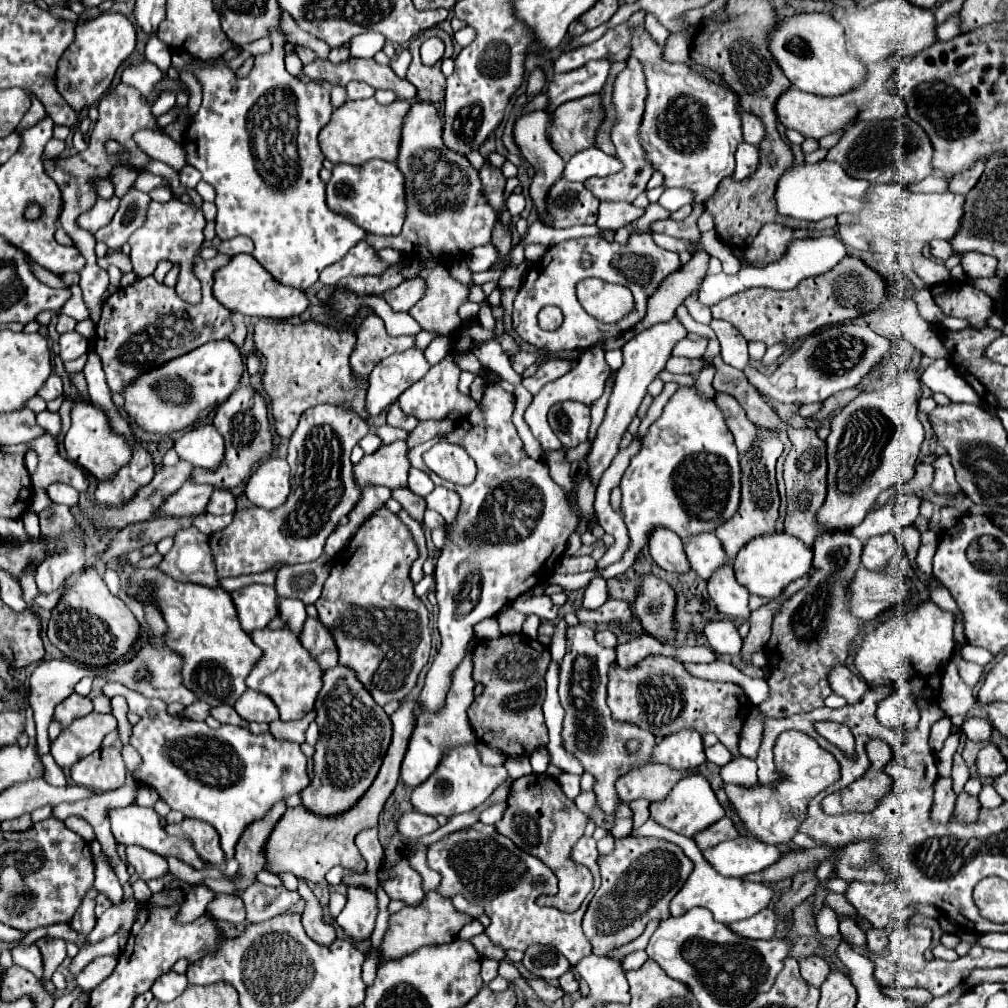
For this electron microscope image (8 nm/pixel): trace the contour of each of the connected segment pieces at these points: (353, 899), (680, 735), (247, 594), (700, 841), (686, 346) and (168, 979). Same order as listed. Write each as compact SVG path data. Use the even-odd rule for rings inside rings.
M349 886L347 904L337 916L337 924L357 940L367 938L375 928L377 916L377 894L365 886Z
M681 730L663 738L647 760L647 764L667 764L673 770L697 770L703 762L703 740L695 730Z
M249 584L231 592L239 624L245 632L265 628L277 616L277 594L273 586Z
M721 818L721 820L715 822L711 828L701 830L699 834L695 834L693 840L697 842L699 850L707 850L709 846L715 846L715 844L719 844L719 842L723 842L723 840L733 840L733 838L737 838L737 836L739 836L739 834L737 834L735 826L731 824L731 820L729 820L729 818Z
M699 338L699 340L681 340L675 348L673 348L673 356L685 356L685 358L701 358L703 352L707 348L707 338Z
M167 972L163 974L151 988L153 996L161 1002L171 1002L175 1000L183 990L187 988L187 976L185 974L177 974L177 972Z

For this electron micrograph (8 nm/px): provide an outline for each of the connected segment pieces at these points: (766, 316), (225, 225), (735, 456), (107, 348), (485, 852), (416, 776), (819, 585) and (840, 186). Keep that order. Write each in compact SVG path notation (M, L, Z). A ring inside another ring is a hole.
M843 258L831 272L805 278L793 290L771 290L771 288L749 288L745 292L733 294L711 306L713 318L731 322L745 340L761 340L767 346L787 342L789 348L797 340L815 332L821 326L853 320L861 314L875 310L885 298L885 284L877 272L867 268L859 258Z
M269 30L269 40L273 48L267 54L255 56L255 66L251 74L243 80L235 78L235 74L225 66L223 60L215 66L205 68L201 66L201 62L195 62L187 52L173 52L173 66L193 68L199 82L203 84L203 104L187 128L183 146L187 150L187 164L195 166L203 174L203 180L215 186L217 190L217 198L215 198L217 236L221 240L235 238L237 234L249 236L255 244L255 250L253 250L255 260L275 280L279 280L285 286L293 286L297 290L307 290L319 280L319 274L327 266L339 262L349 252L351 246L363 240L365 230L361 226L355 226L355 222L351 222L347 216L335 214L325 204L325 182L319 178L319 170L323 168L325 156L319 148L317 134L329 122L331 112L333 112L329 90L315 82L301 82L299 78L291 76L285 70L285 64L283 64L285 36L279 30ZM267 90L291 90L291 94L295 94L295 114L299 114L299 134L295 138L295 146L299 146L299 178L295 178L291 186L279 186L279 190L271 190L271 186L267 186L267 182L259 178L259 170L255 170L255 154L251 154L251 134L247 134L247 110L251 110L251 106L255 106L255 98L263 98Z
M693 386L679 388L665 404L663 414L649 426L645 446L631 460L619 484L623 492L621 510L631 538L629 550L619 562L604 570L567 575L555 573L549 581L558 581L561 587L575 592L586 587L595 576L609 580L625 572L635 562L641 548L647 546L647 536L655 526L673 530L681 540L699 532L713 532L727 522L739 506L739 474L739 452L723 414L713 400L697 396Z
M225 254L195 262L195 276L203 286L203 300L199 306L181 302L181 298L175 294L175 288L157 282L153 276L137 278L131 286L117 290L103 302L101 318L95 326L95 352L103 362L107 384L113 394L123 394L125 386L129 386L129 382L135 382L143 374L143 366L135 366L133 358L129 362L121 362L121 354L127 352L129 356L149 356L149 370L153 370L211 340L223 340L233 332L229 320L231 312L223 308L211 292L213 272L227 262L229 256Z
M475 822L469 828L443 836L439 842L429 846L427 866L443 876L441 884L437 886L441 896L453 898L455 894L461 894L471 904L485 908L487 916L491 918L491 926L485 928L485 934L505 950L513 948L525 952L527 946L533 944L555 946L555 950L559 950L559 954L563 954L571 966L591 954L591 944L581 932L581 918L593 894L589 894L583 902L583 908L573 914L537 906L537 890L541 892L556 887L556 876L539 858L519 850L509 838L501 836L495 826ZM537 877L544 883L535 884Z
M471 640L471 646L467 646L467 654L463 656L463 662L459 662L459 666L453 670L451 674L451 686L445 698L445 706L443 710L423 710L423 706L419 704L415 708L415 730L409 738L409 746L401 764L401 780L415 788L419 786L423 780L427 780L431 776L431 772L435 770L435 766L439 764L443 750L449 746L459 746L465 742L477 742L469 722L465 722L467 716L467 708L473 702L473 692L475 692L475 680L471 676L473 672L473 662L471 662L471 650L475 646L475 640Z
M835 532L835 534L821 534L815 538L813 544L813 576L809 584L799 590L793 598L789 598L783 608L773 618L773 634L765 646L765 656L769 660L771 676L767 680L771 688L771 696L759 706L767 716L773 718L787 718L801 712L811 712L815 708L823 706L823 700L831 694L831 688L827 684L827 672L831 666L843 664L849 656L849 644L865 624L863 620L851 616L845 610L845 598L847 598L847 584L853 578L853 572L859 568L861 562L861 540L857 540L849 532Z
M821 160L815 164L791 164L791 170L783 172L783 178L777 182L775 198L779 214L799 218L799 220L823 220L827 216L837 216L841 212L857 214L863 208L865 192L871 184L865 180L855 180L847 176L847 172L831 160Z

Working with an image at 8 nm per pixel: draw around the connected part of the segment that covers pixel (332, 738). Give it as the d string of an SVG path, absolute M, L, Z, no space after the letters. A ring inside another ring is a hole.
M335 666L323 674L323 688L317 696L315 710L317 710L315 722L319 724L321 736L315 744L315 756L313 756L313 760L315 760L313 774L315 776L313 776L311 784L307 786L307 790L301 792L301 804L315 814L335 816L335 814L349 810L365 794L365 790L373 784L373 780L379 772L379 766L383 762L383 756L387 752L387 746L391 742L391 720L383 712L383 708L379 708L373 702L371 694L367 690L363 690L359 680L355 678L353 670L349 670L345 666Z

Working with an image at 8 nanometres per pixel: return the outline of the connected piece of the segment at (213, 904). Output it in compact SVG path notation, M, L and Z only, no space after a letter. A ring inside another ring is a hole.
M215 894L215 898L207 906L207 914L215 920L225 920L231 924L243 924L245 920L245 906L243 900L231 894Z

